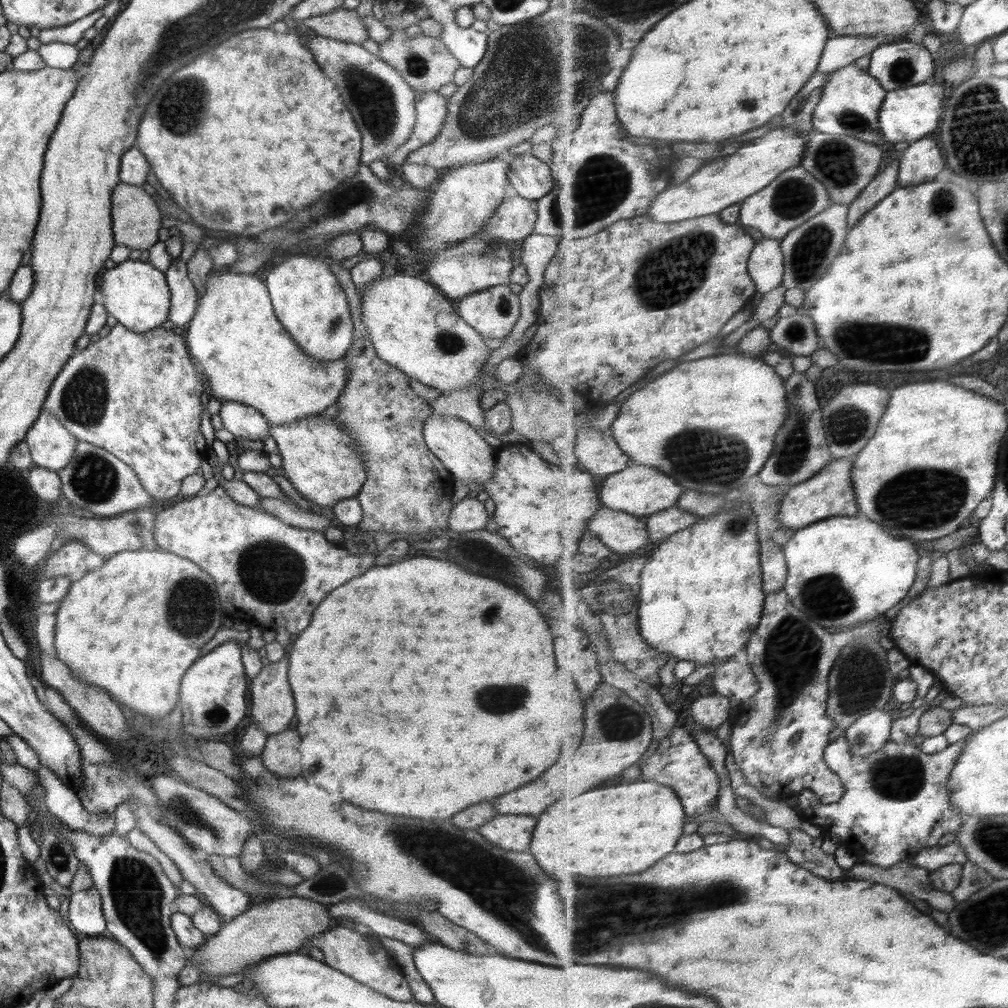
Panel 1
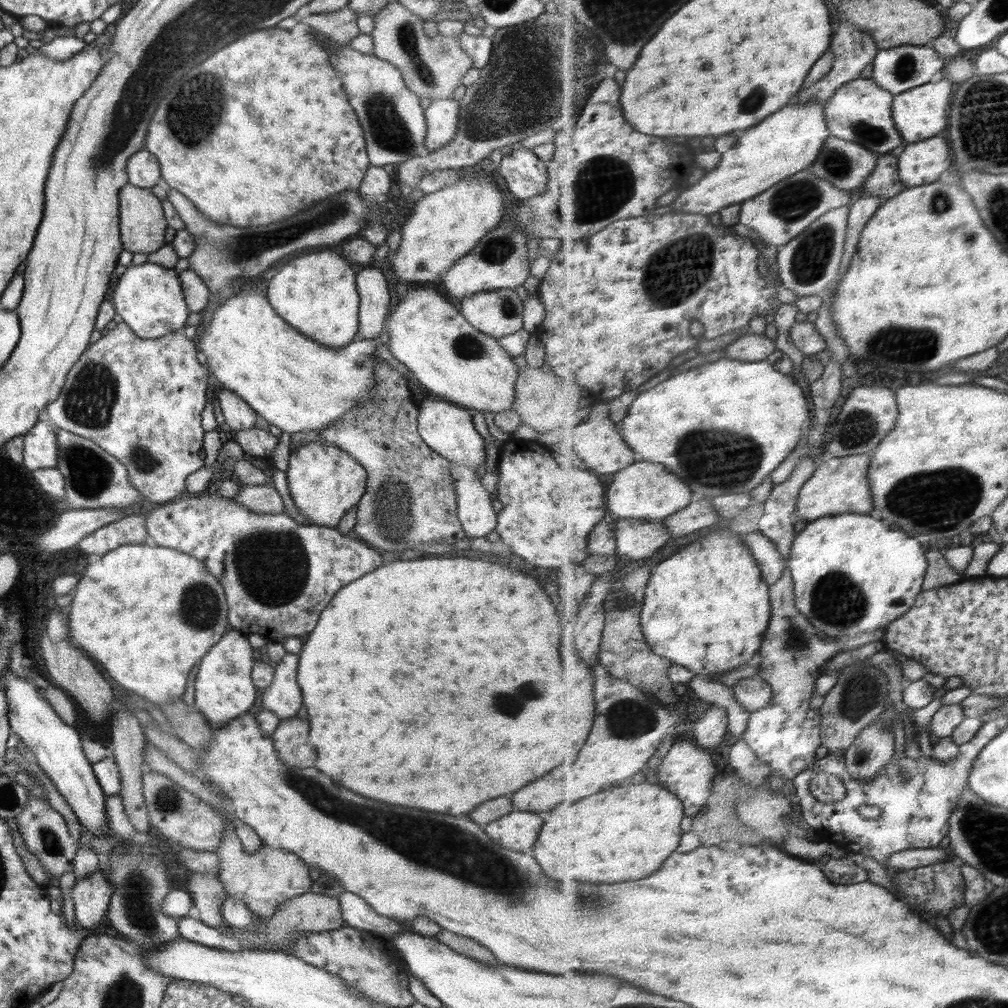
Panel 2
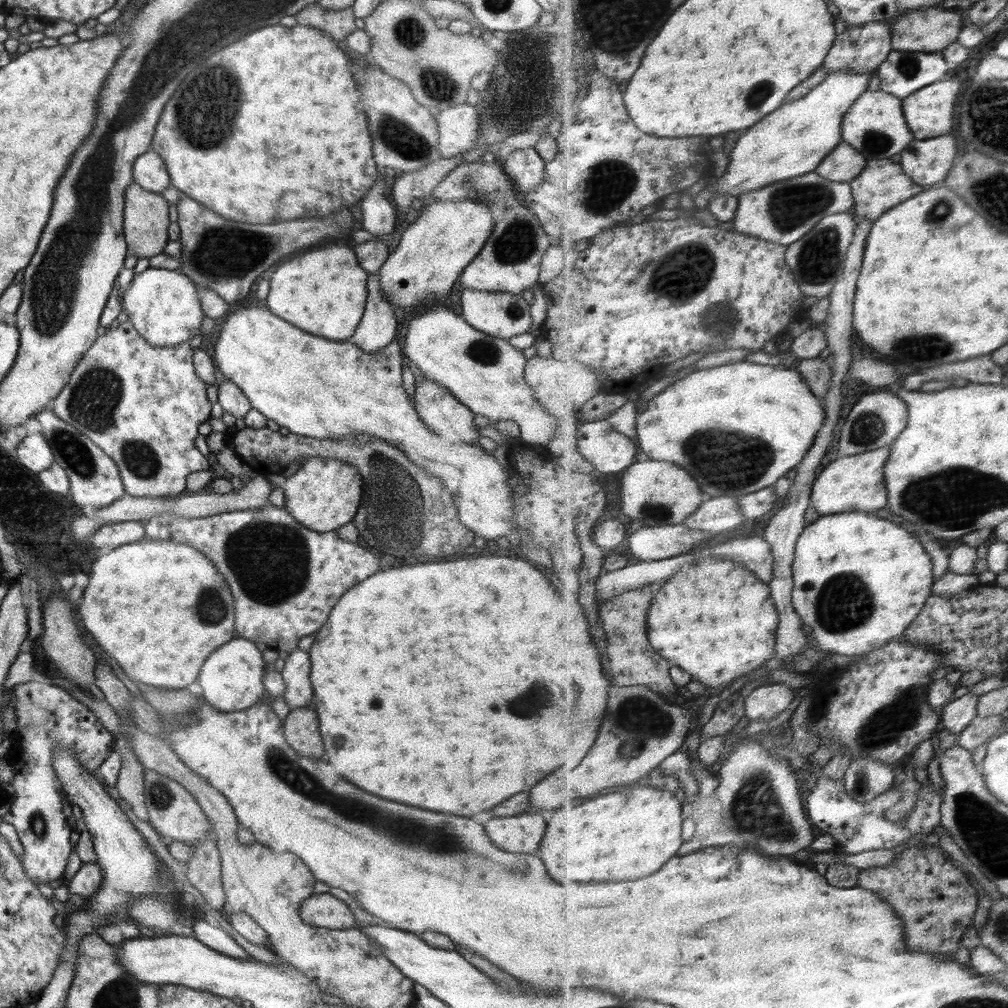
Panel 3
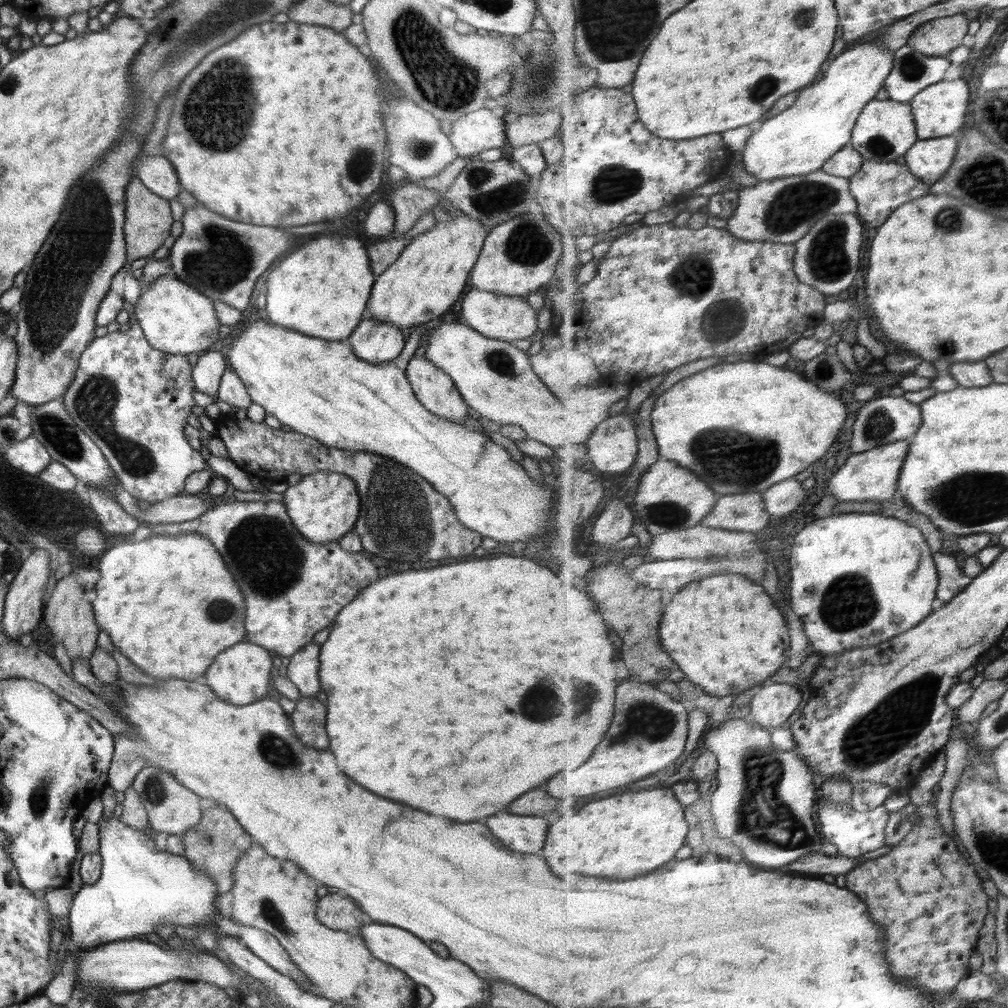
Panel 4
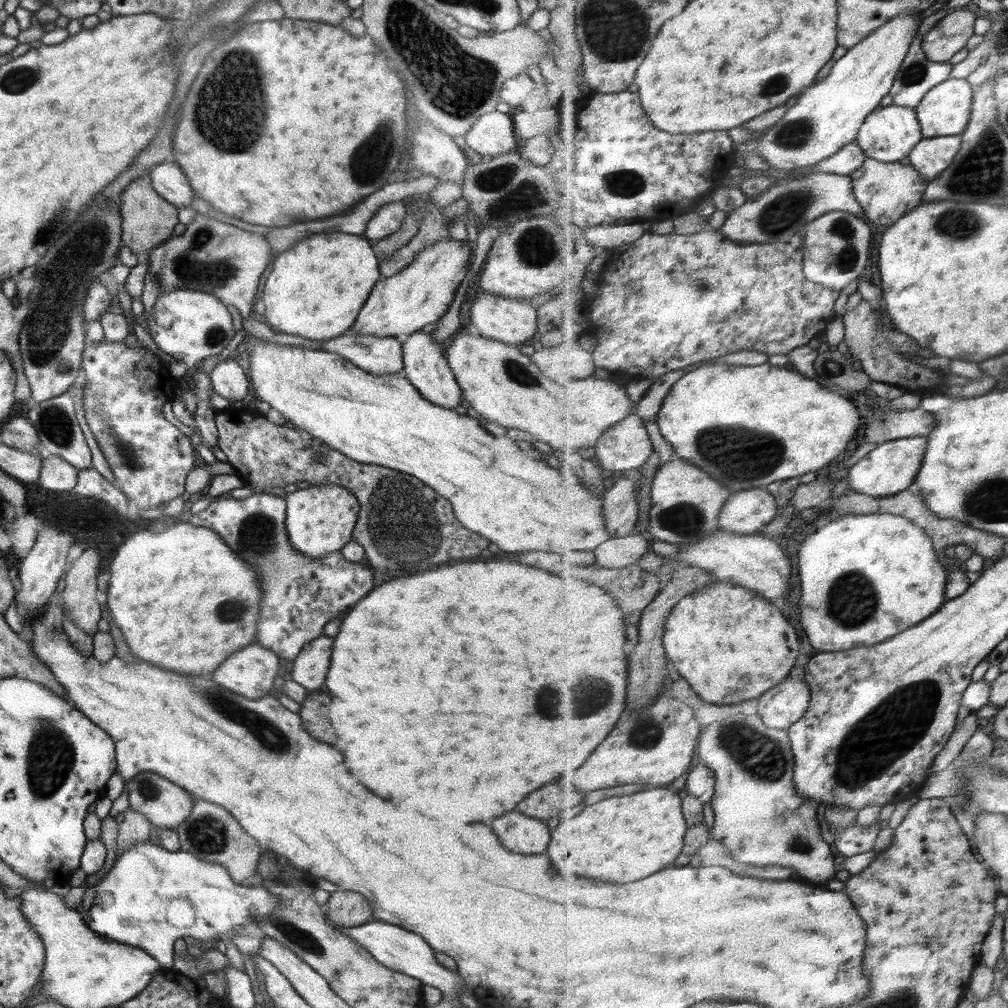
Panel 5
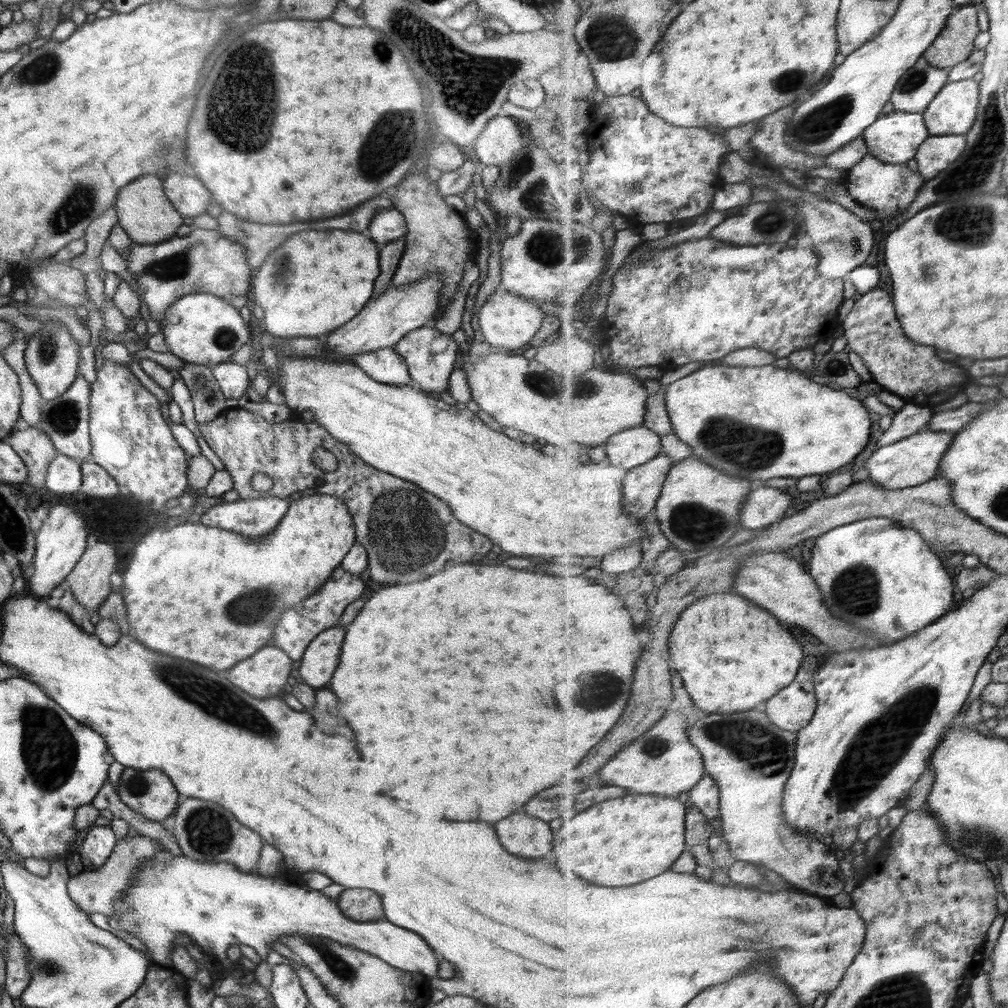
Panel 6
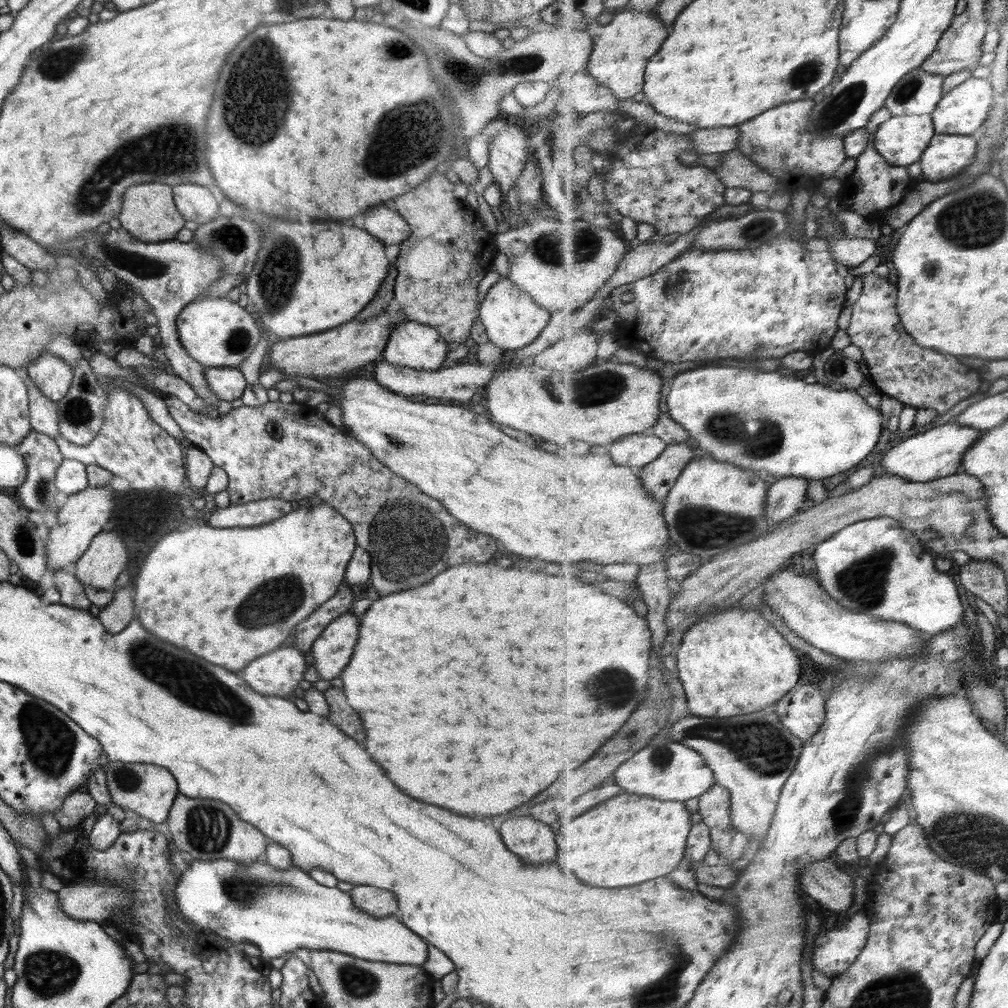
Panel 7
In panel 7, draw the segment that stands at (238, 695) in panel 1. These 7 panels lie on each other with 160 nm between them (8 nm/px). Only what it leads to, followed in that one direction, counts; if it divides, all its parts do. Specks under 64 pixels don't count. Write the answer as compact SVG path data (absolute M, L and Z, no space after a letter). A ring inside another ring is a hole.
M292 646L277 648L274 652L264 654L250 662L244 668L242 678L258 694L280 696L285 699L305 679L304 673L308 667L304 657L304 654Z

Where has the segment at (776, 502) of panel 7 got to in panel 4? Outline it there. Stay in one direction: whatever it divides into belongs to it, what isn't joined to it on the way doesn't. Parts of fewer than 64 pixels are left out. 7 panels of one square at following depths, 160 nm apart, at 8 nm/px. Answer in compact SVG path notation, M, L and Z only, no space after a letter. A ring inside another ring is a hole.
M740 493L721 497L716 508L702 522L706 526L758 533L770 520L776 520L768 512L764 493Z

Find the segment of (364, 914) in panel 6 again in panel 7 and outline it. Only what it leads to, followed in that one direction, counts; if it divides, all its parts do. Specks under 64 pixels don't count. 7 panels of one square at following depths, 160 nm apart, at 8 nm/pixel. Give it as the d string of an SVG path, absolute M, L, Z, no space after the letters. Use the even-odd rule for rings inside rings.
M362 884L353 885L349 895L357 909L373 917L390 917L399 910L396 895L386 889Z

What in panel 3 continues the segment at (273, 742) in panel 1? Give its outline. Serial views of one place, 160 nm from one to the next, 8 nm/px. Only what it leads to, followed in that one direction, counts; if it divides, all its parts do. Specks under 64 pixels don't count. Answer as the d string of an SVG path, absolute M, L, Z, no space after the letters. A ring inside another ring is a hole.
M308 708L292 709L283 722L283 733L290 746L302 756L320 758L324 754L316 712Z

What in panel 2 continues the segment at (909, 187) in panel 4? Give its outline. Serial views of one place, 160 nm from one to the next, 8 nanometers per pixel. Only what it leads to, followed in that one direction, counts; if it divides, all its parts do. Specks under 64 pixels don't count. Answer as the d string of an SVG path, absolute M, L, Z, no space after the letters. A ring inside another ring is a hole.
M889 154L880 156L879 165L863 184L858 195L872 196L875 194L883 198L883 204L886 204L892 198L902 194L904 190L906 190L906 186L902 184L899 158Z

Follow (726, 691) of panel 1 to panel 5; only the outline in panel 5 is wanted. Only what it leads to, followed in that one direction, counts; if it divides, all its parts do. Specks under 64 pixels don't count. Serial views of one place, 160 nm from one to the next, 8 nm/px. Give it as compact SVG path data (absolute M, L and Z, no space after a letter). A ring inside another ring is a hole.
M788 677L758 700L758 713L772 728L789 729L811 708L811 686L800 678Z

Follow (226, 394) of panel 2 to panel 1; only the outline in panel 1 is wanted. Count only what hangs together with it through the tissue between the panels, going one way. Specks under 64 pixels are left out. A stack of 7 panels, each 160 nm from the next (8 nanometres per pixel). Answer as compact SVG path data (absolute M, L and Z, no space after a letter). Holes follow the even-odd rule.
M223 401L219 411L223 428L235 437L266 440L269 424L261 412L241 402Z

